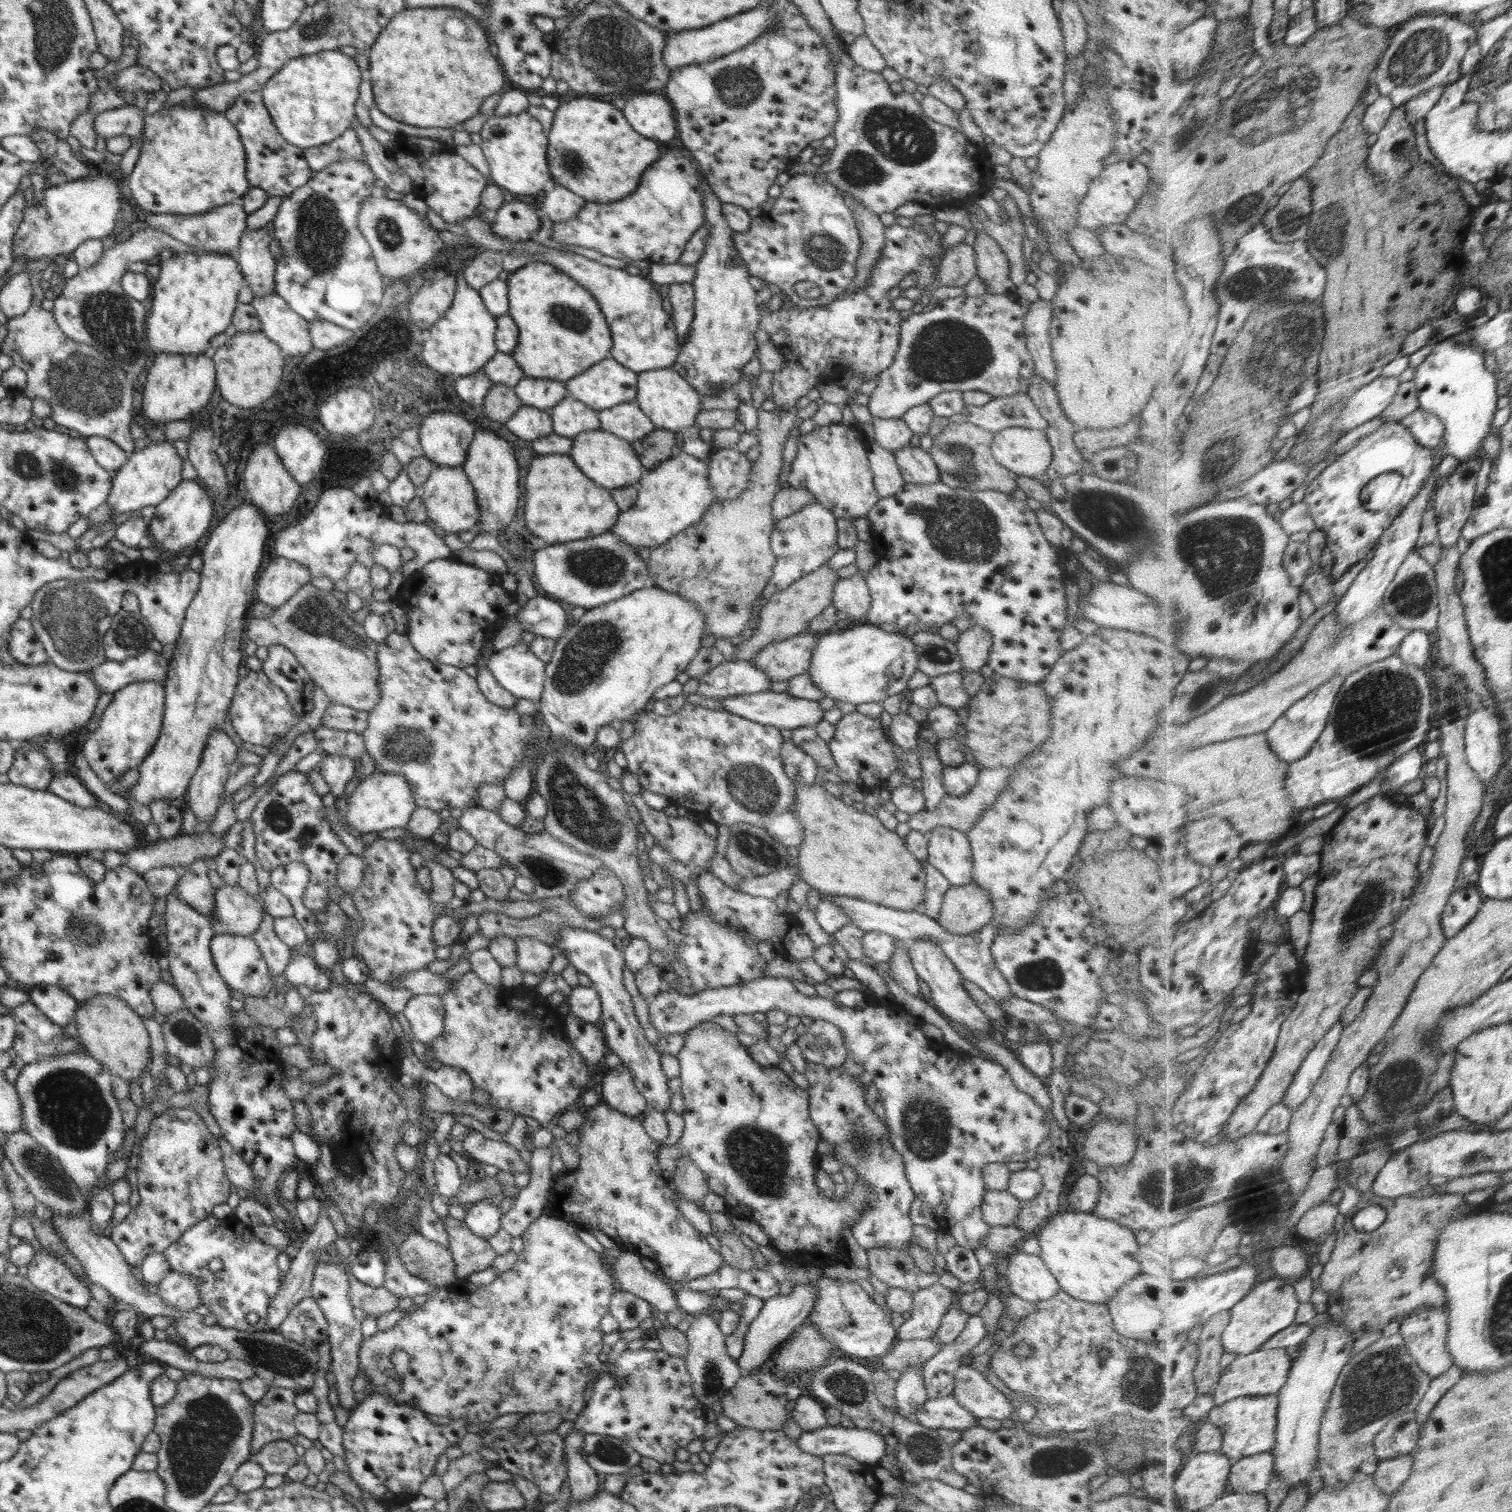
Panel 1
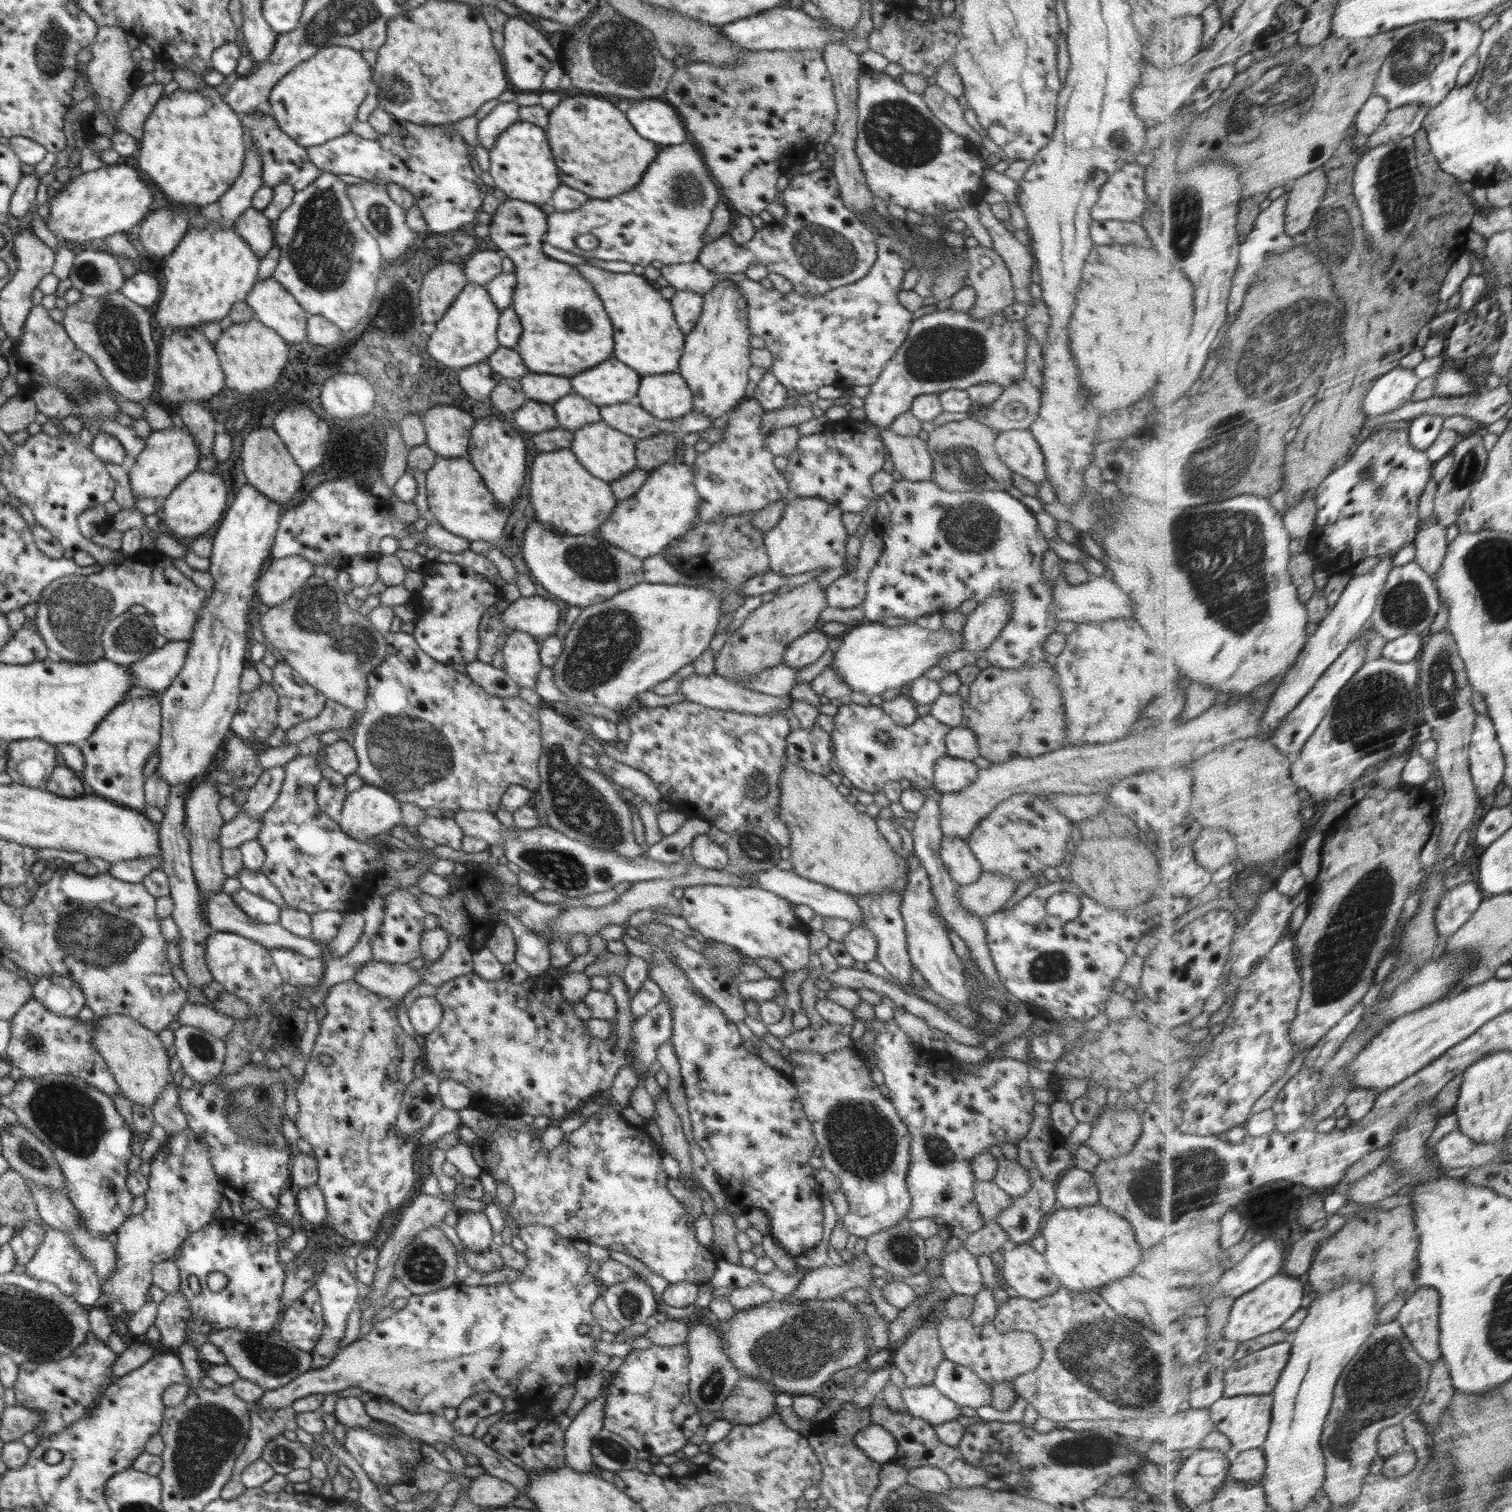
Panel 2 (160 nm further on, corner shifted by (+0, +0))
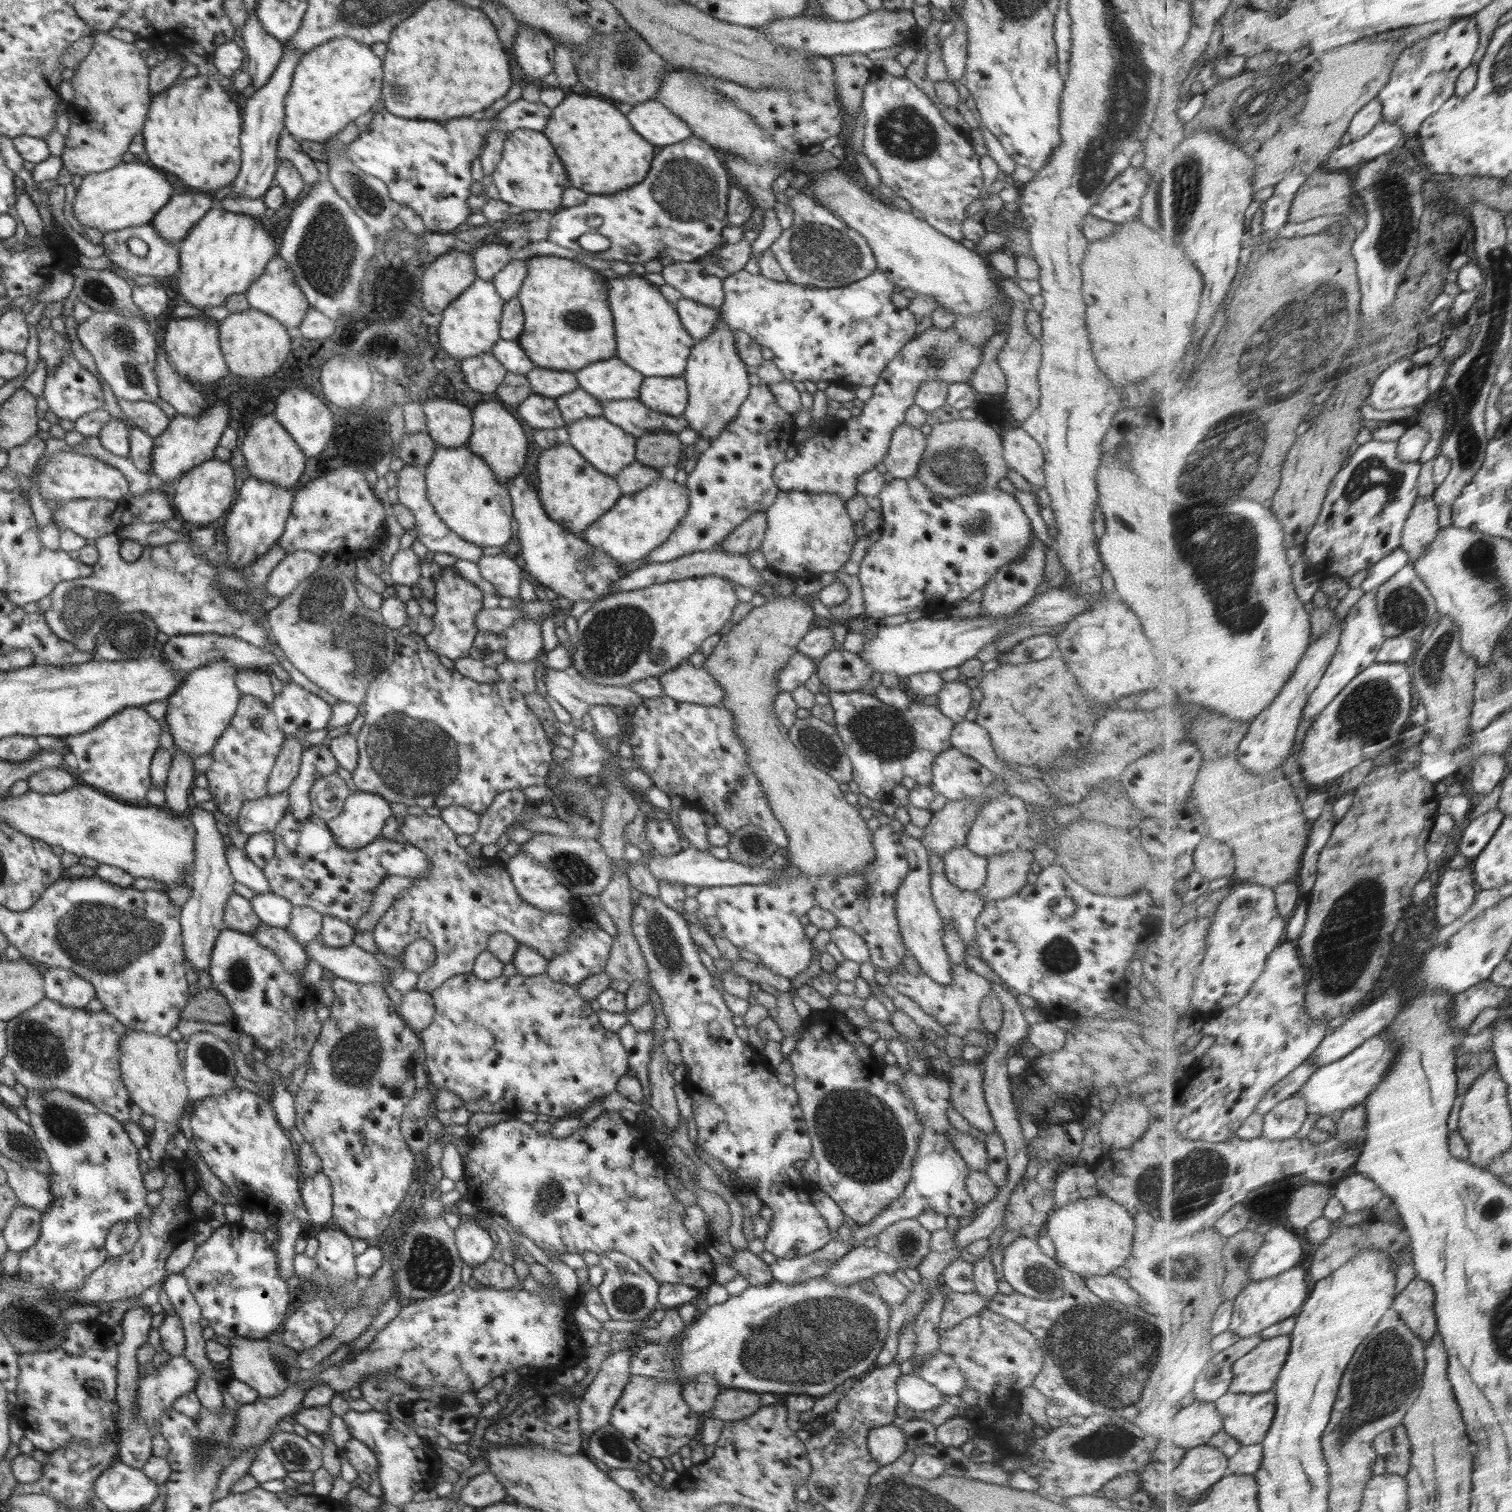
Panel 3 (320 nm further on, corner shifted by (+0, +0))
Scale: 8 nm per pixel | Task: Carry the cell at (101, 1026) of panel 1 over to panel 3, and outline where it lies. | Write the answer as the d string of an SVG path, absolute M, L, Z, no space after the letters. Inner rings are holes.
M128 1029L118 1042L118 1047L121 1052L120 1076L136 1106L142 1109L143 1114L150 1114L155 1119L180 1122L184 1112L192 1109L192 1101L181 1062L176 1055L177 1044L169 1037Z

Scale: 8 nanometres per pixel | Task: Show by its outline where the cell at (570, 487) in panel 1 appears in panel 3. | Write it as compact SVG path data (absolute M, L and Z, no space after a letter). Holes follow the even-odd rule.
M570 444L542 450L536 463L536 470L540 476L537 490L545 514L558 526L574 535L581 535L592 522L596 522L612 509L622 495L615 477L596 470Z

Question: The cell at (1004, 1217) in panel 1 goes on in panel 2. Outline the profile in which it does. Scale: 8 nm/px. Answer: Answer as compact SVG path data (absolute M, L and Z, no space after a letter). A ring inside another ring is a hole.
M977 1180L973 1184L975 1201L986 1223L994 1221L995 1216L1010 1206L1011 1196L1006 1194L994 1181Z

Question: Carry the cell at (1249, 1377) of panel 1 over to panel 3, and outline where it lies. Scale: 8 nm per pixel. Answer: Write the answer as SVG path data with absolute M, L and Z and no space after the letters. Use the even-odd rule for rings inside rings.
M1292 1335L1262 1341L1260 1346L1236 1361L1231 1391L1238 1394L1258 1394L1274 1389L1291 1356L1292 1347Z

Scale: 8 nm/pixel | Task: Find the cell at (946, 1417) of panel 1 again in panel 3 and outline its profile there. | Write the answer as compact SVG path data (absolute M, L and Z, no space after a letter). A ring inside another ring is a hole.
M914 1373L901 1374L897 1378L896 1384L899 1402L904 1403L918 1414L924 1410L938 1408L940 1404L946 1402L942 1392Z

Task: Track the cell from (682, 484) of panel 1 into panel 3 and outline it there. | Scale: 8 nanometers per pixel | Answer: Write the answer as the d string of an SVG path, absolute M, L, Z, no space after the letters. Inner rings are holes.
M661 475L646 488L634 494L621 495L613 508L592 522L580 536L588 545L607 553L616 563L631 563L645 559L652 550L664 544L686 517L688 507L687 487Z

